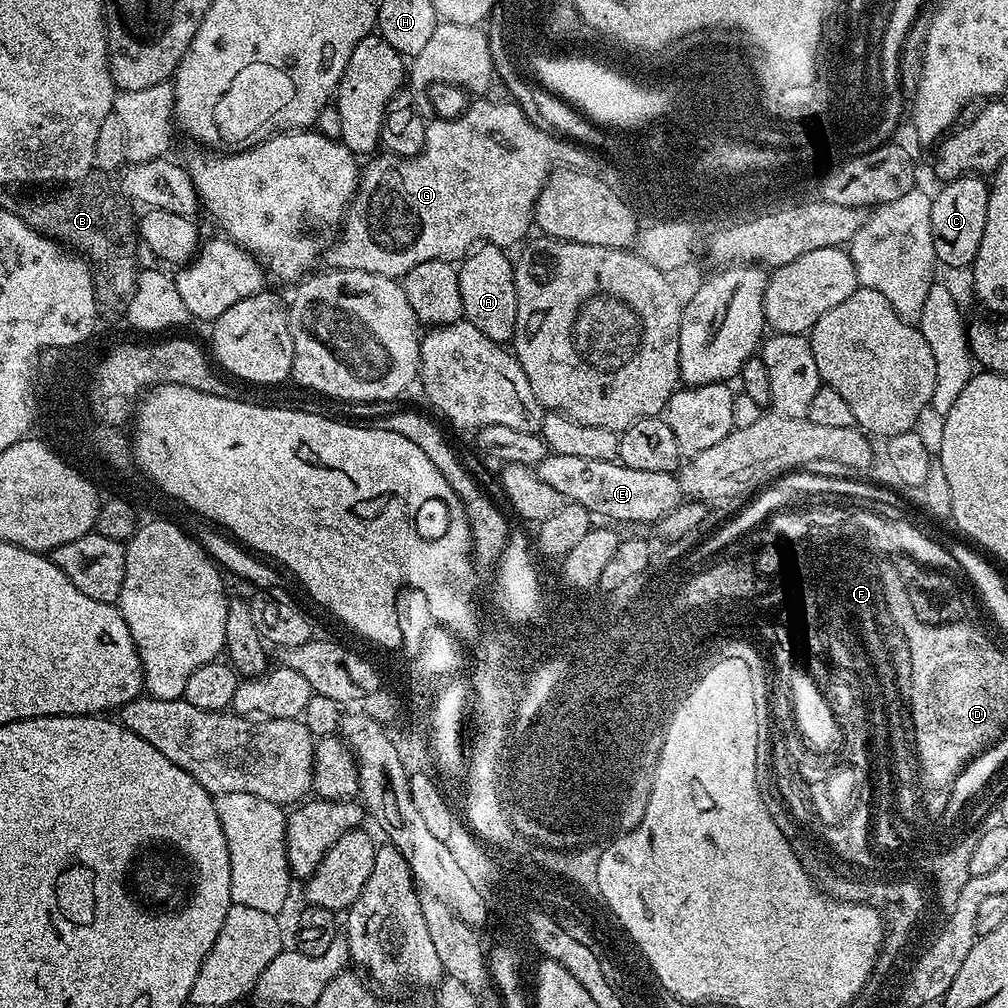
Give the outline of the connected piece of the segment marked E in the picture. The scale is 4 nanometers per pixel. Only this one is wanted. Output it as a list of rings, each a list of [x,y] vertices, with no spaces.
[[[553,452],[535,465],[535,472],[542,482],[564,496],[565,501],[581,504],[589,513],[605,516],[605,521],[621,520],[624,524],[655,525],[670,510],[682,502],[680,481],[671,472],[634,470],[616,460],[598,458],[573,458],[571,454]]]

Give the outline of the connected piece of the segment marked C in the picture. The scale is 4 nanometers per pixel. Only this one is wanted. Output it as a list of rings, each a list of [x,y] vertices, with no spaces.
[[[969,174],[959,176],[956,180],[947,181],[940,193],[932,196],[933,204],[933,244],[936,259],[948,268],[967,269],[976,260],[978,246],[982,246],[982,230],[986,230],[986,206],[990,184],[983,175]]]

